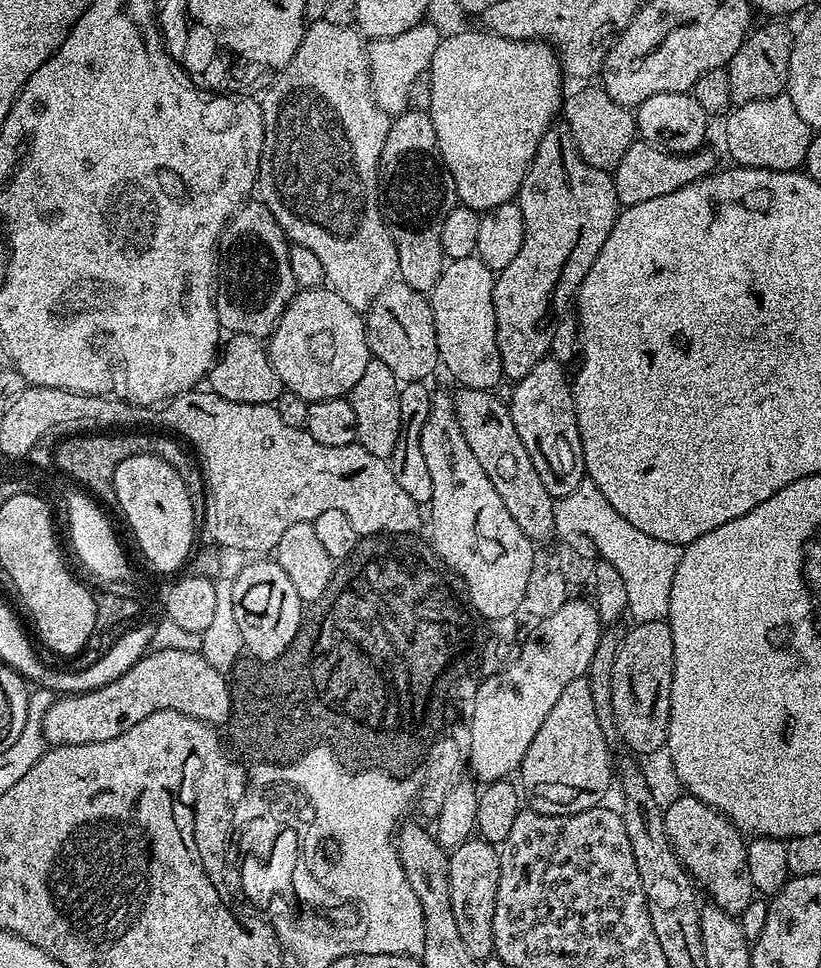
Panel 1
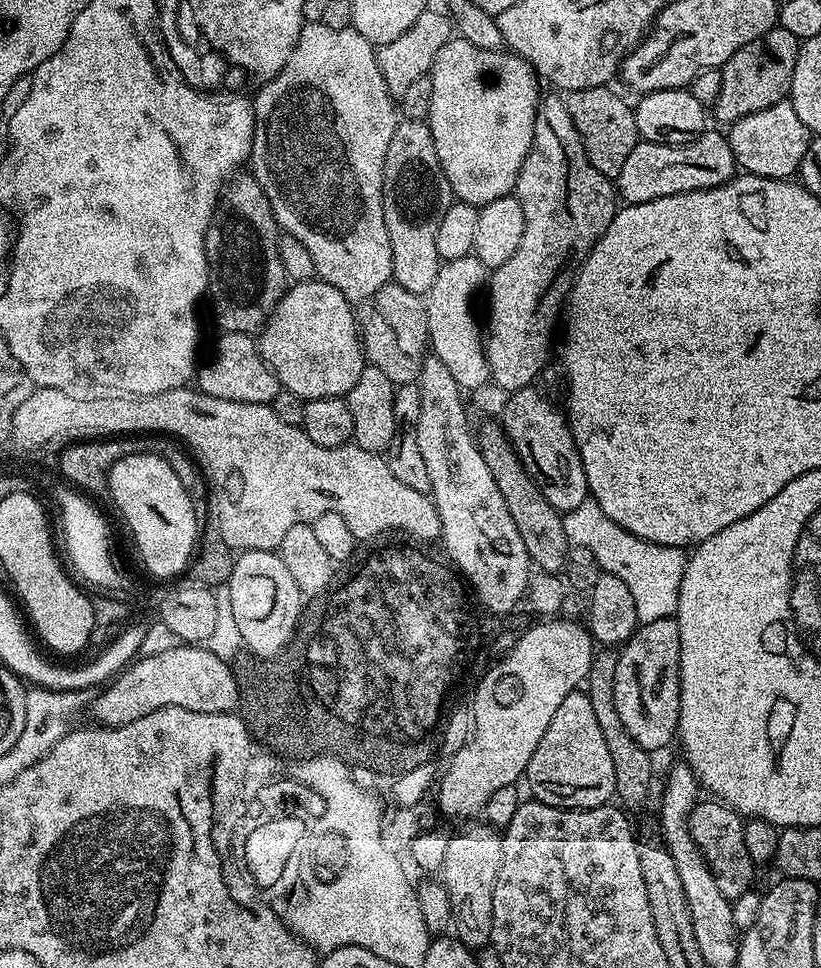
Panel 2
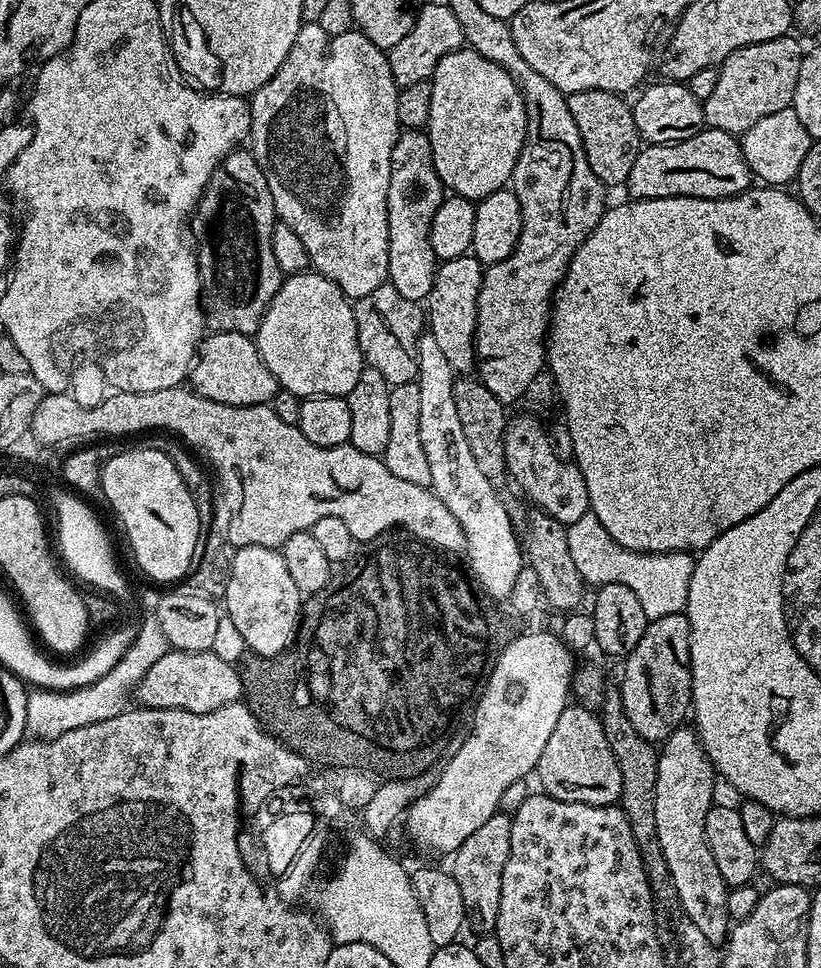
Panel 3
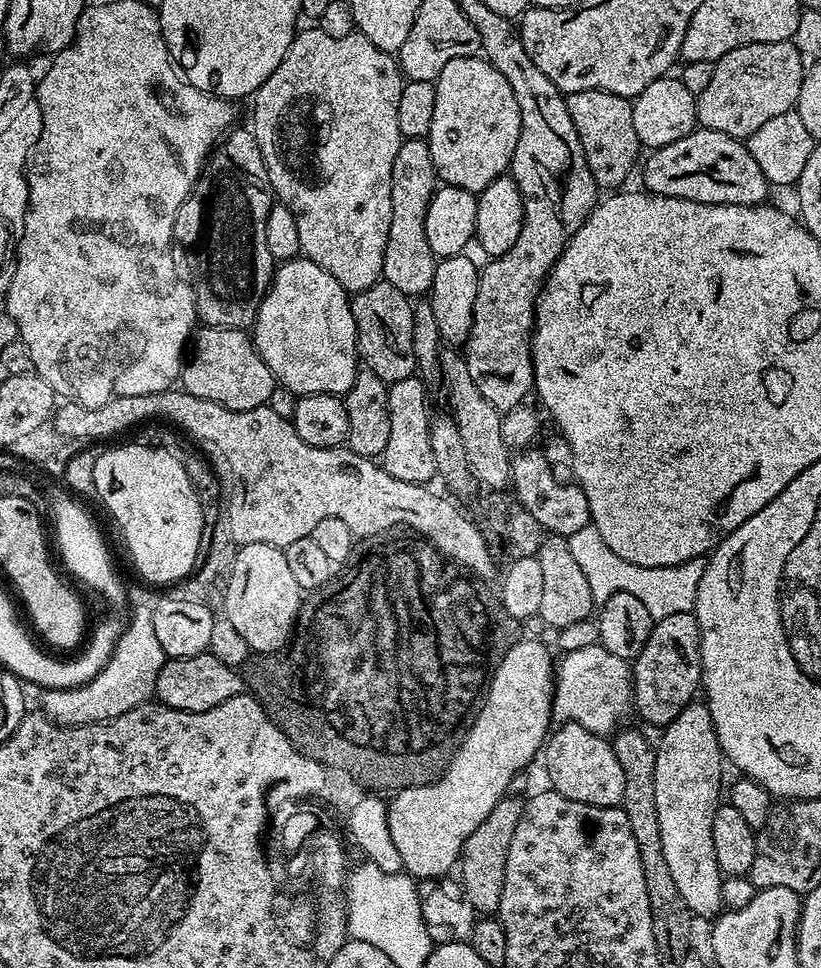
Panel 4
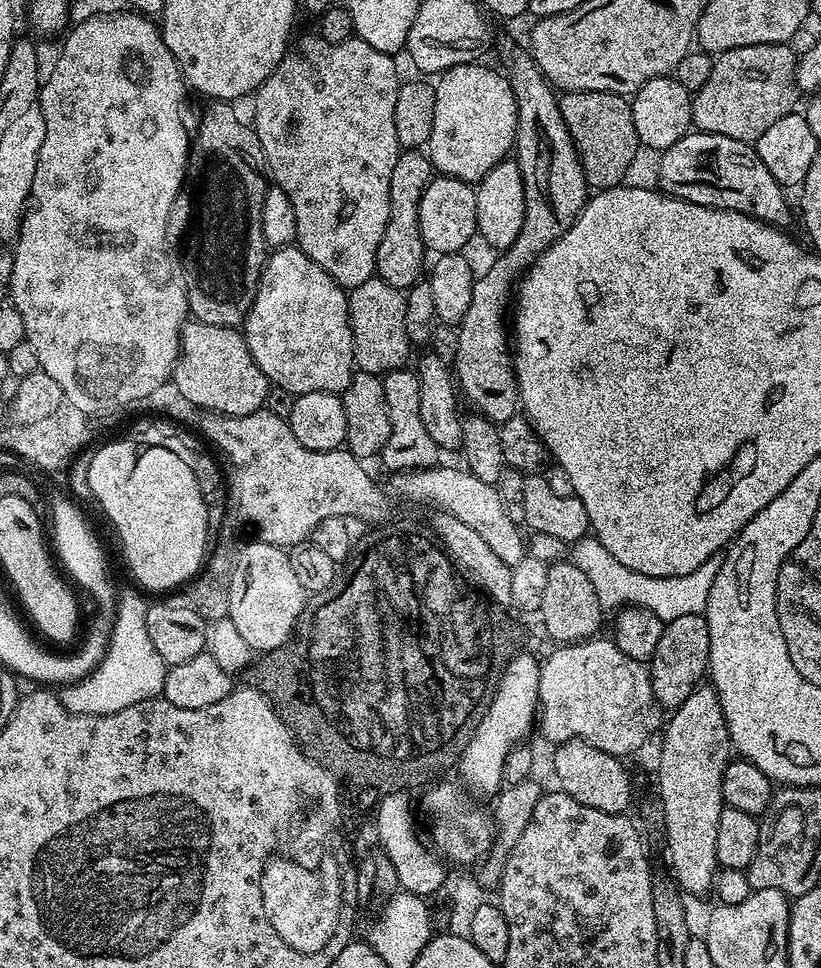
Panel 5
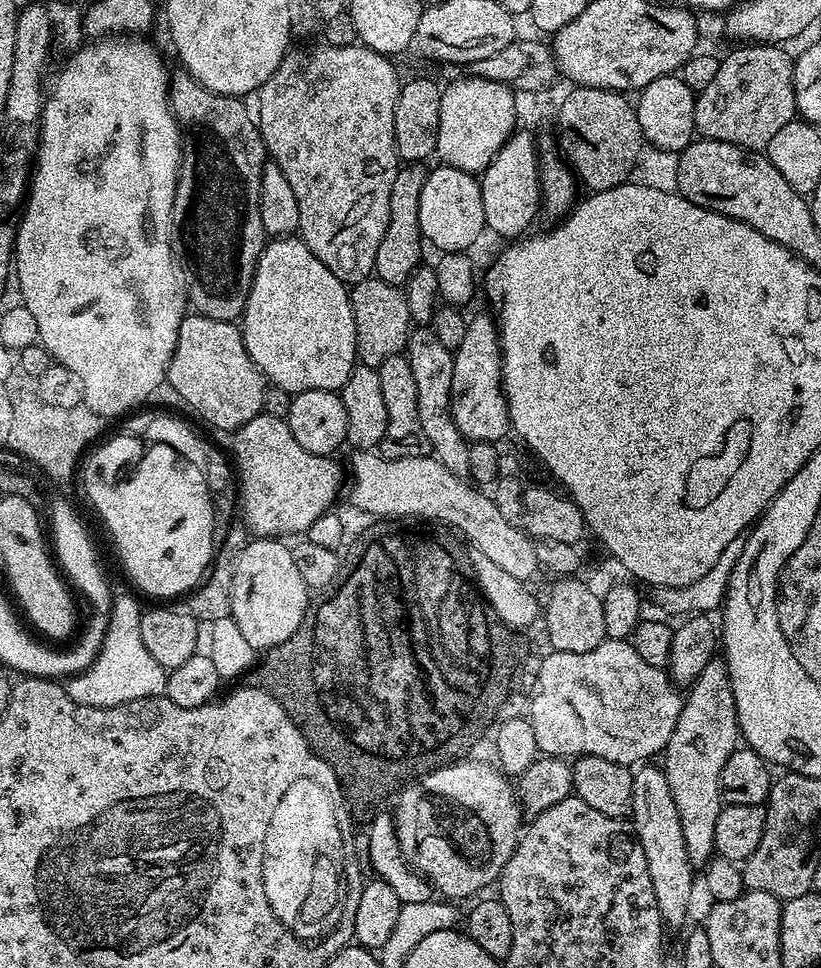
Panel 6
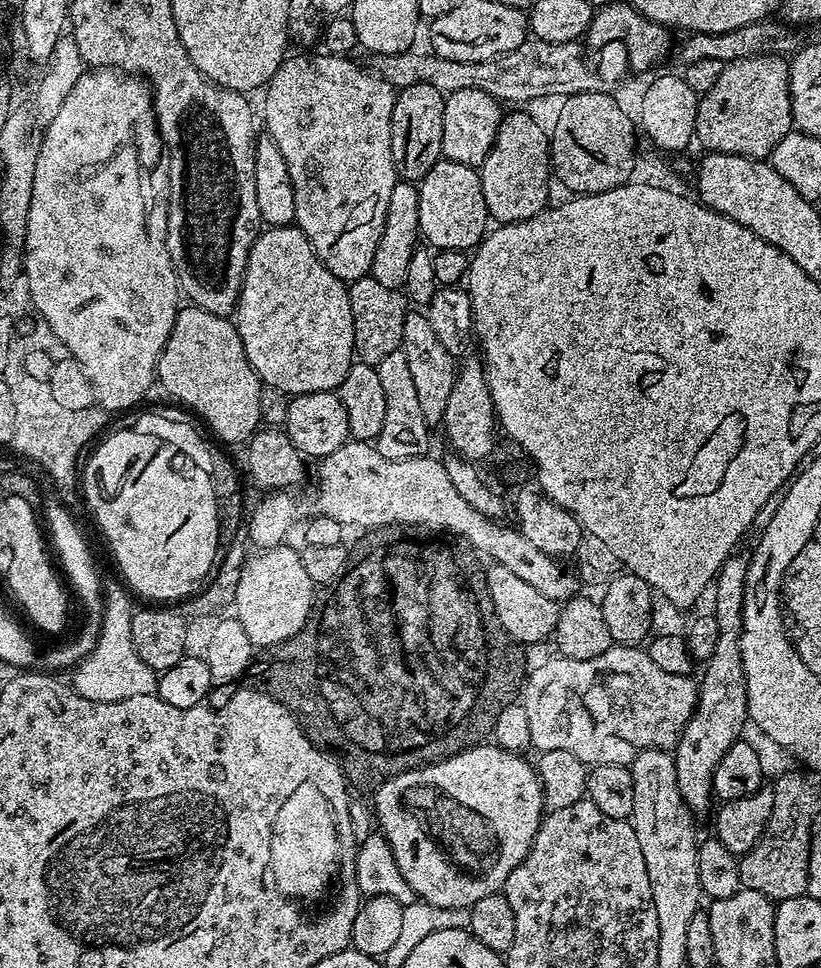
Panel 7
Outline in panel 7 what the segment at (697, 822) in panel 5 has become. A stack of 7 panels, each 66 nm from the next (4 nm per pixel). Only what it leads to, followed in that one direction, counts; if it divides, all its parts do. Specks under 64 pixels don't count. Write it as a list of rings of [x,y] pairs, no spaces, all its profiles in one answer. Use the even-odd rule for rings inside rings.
[[[733,554],[720,567],[714,581],[716,609],[714,615],[718,624],[718,642],[715,643],[713,656],[703,665],[704,677],[699,677],[700,693],[696,699],[696,709],[686,722],[680,741],[674,749],[678,790],[693,813],[704,812],[714,804],[712,779],[722,754],[730,750],[735,740],[741,739],[744,724],[749,723],[748,699],[744,685],[744,671],[740,661],[740,615],[744,609],[744,579],[748,573],[747,555]]]

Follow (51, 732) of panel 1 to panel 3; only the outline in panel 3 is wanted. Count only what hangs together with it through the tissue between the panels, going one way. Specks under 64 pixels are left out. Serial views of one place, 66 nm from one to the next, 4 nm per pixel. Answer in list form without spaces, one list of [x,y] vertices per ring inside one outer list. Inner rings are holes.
[[[169,650],[146,670],[146,678],[137,686],[135,699],[146,708],[177,708],[194,714],[206,714],[243,697],[244,687],[236,664],[218,658],[213,652],[178,652]]]

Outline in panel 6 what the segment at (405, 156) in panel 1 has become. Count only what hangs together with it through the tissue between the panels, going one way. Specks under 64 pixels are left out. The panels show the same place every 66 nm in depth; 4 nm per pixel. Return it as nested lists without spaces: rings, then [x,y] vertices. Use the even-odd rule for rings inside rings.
[[[408,162],[396,169],[394,186],[390,186],[390,218],[386,222],[386,234],[378,246],[378,258],[374,269],[375,279],[403,286],[416,268],[421,267],[420,247],[426,241],[420,234],[418,222],[418,198],[422,198],[422,186],[426,182],[429,169],[420,162]]]

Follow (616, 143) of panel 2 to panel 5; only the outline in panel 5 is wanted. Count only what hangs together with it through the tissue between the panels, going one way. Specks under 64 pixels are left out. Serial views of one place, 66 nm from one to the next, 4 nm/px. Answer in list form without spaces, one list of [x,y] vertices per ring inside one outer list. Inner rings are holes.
[[[564,92],[559,101],[566,130],[570,130],[570,138],[580,155],[589,189],[621,187],[636,160],[636,151],[642,148],[638,130],[634,130],[631,103],[613,92]]]

